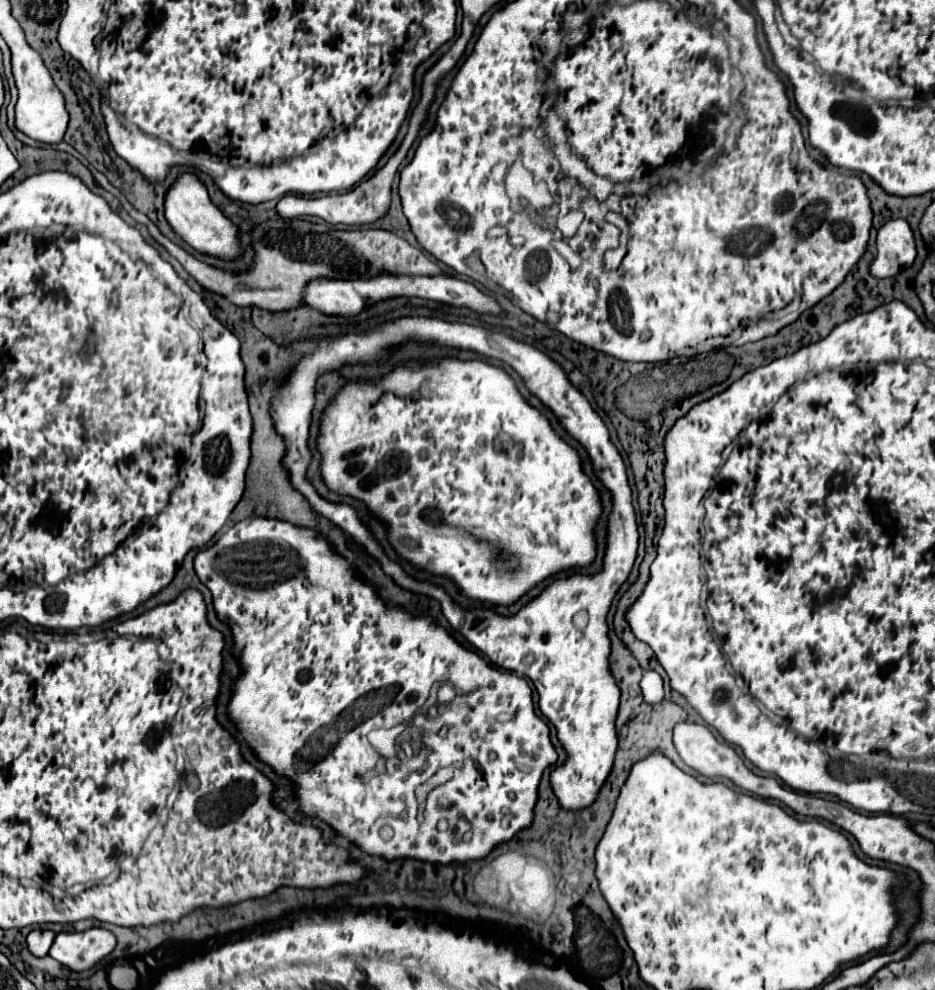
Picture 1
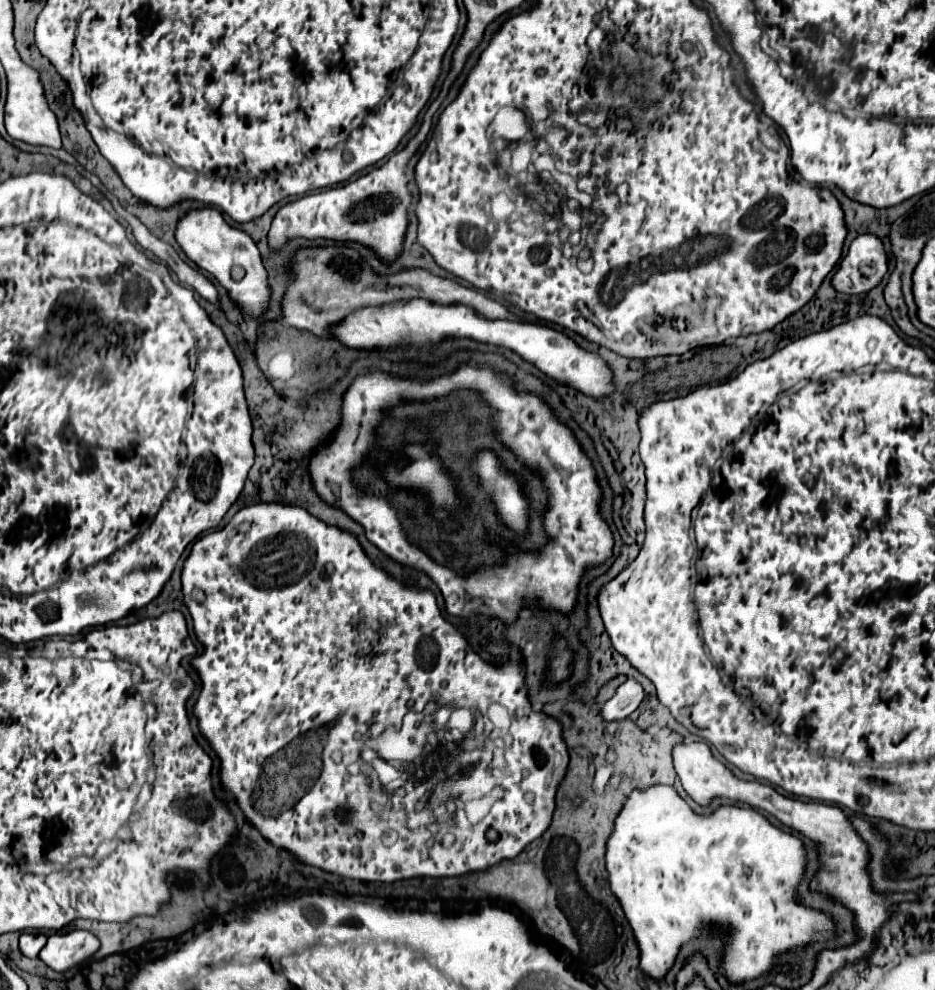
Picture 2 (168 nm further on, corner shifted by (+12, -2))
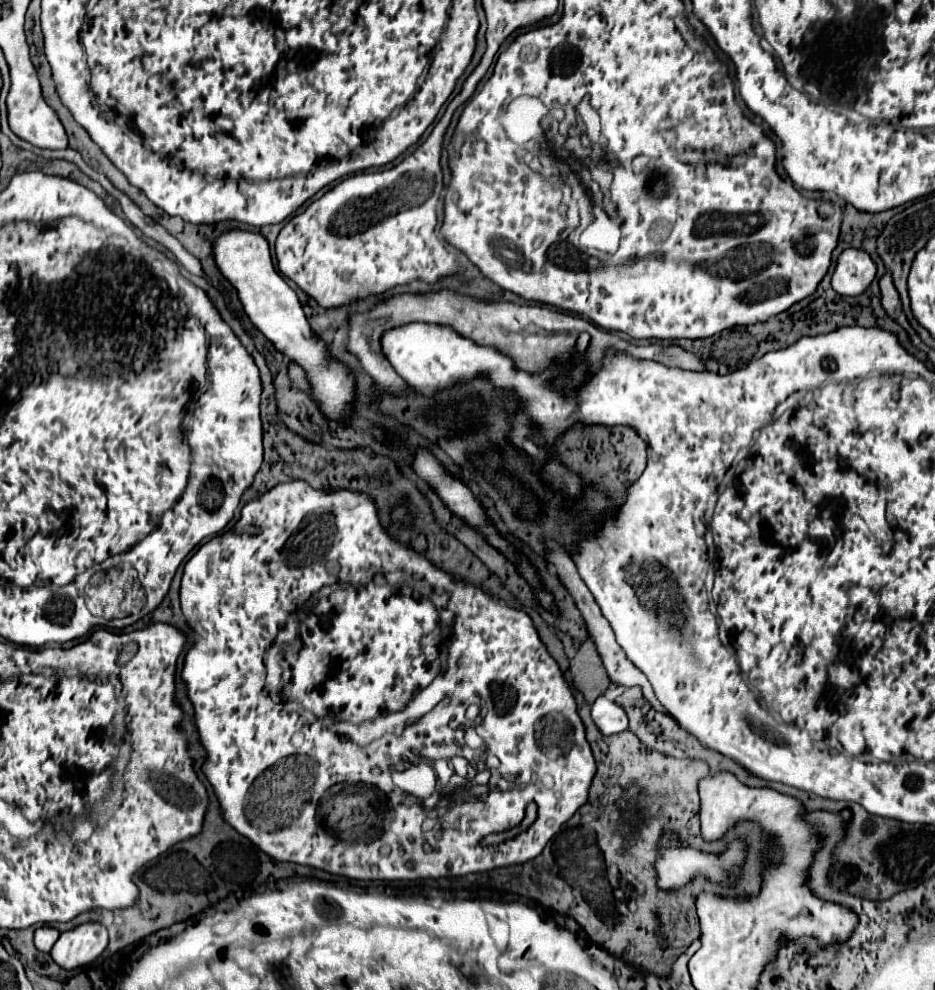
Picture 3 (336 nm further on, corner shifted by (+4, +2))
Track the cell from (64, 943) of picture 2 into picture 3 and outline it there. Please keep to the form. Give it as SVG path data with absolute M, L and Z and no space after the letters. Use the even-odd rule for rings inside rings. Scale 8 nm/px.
M82 923L64 931L54 943L50 955L64 969L76 969L92 963L108 945L108 929L102 923Z

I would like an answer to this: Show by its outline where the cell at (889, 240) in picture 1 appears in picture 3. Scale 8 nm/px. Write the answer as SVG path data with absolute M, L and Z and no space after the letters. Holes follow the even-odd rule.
M844 249L836 261L832 289L840 295L856 297L866 291L876 275L876 265L862 249Z

